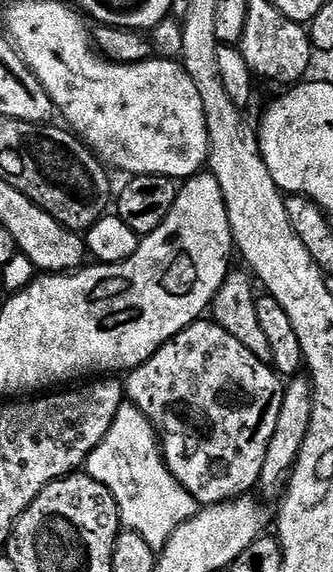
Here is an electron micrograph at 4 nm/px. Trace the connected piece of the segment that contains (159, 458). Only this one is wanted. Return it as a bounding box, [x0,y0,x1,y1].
[84,401,199,553]

